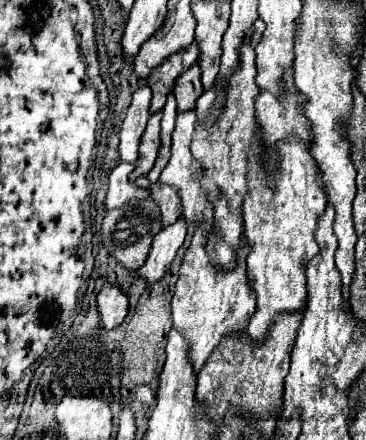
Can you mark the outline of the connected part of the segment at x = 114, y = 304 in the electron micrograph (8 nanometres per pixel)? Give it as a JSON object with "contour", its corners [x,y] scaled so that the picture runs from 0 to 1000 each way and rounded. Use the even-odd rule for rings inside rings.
{"contour":[[[284,645],[268,664],[268,709],[273,709],[273,741],[284,750],[311,750],[333,736],[350,714],[350,677],[328,664],[311,645]]]}

